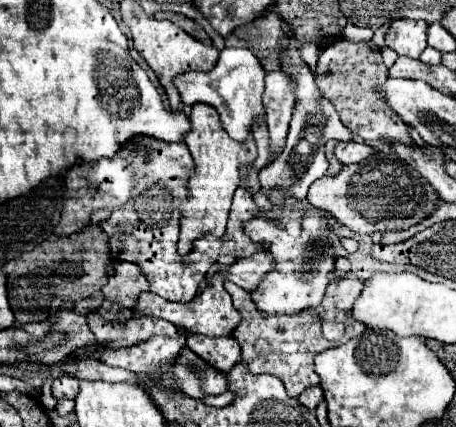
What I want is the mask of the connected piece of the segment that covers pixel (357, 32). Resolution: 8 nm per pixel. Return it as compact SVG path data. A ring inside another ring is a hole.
M347 24L343 34L351 42L369 42L373 38L373 30L369 30L369 28L357 28L353 24Z

